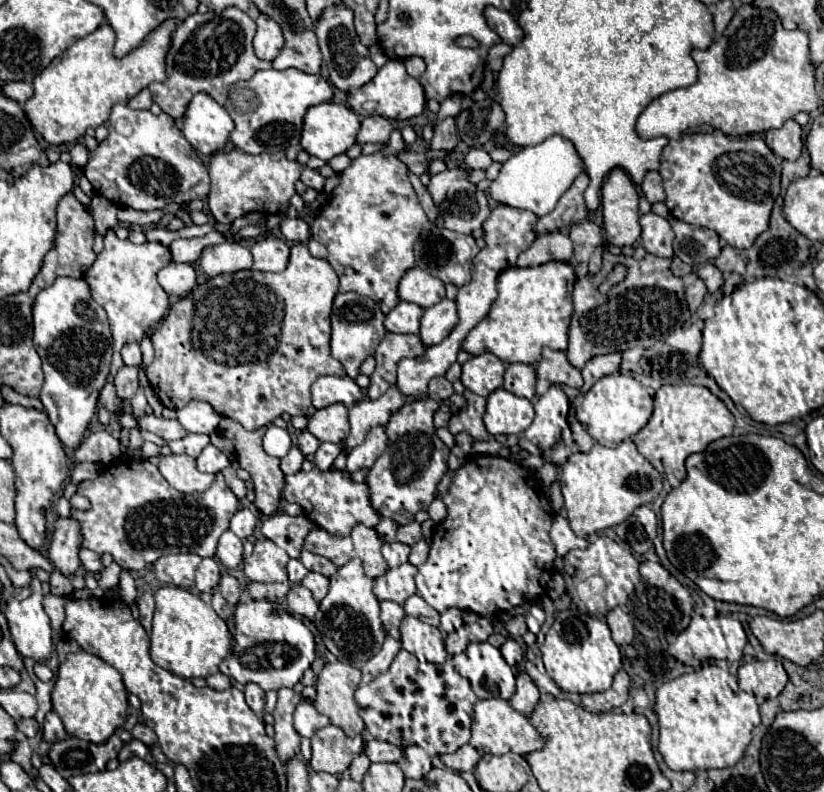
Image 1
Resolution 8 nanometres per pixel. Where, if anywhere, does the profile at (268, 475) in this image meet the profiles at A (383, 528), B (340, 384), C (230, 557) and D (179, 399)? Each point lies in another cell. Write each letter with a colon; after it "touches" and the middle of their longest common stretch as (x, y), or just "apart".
A: apart
B: apart
C: apart
D: touches (242, 424)

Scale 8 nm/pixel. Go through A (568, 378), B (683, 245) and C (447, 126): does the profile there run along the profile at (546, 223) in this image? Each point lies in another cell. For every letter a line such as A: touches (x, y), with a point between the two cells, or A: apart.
A: apart
B: apart
C: apart

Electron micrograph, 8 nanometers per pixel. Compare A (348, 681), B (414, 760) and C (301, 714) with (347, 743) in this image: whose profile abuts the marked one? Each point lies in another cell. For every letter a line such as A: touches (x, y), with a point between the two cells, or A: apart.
A: touches (344, 731)
B: apart
C: touches (320, 728)

